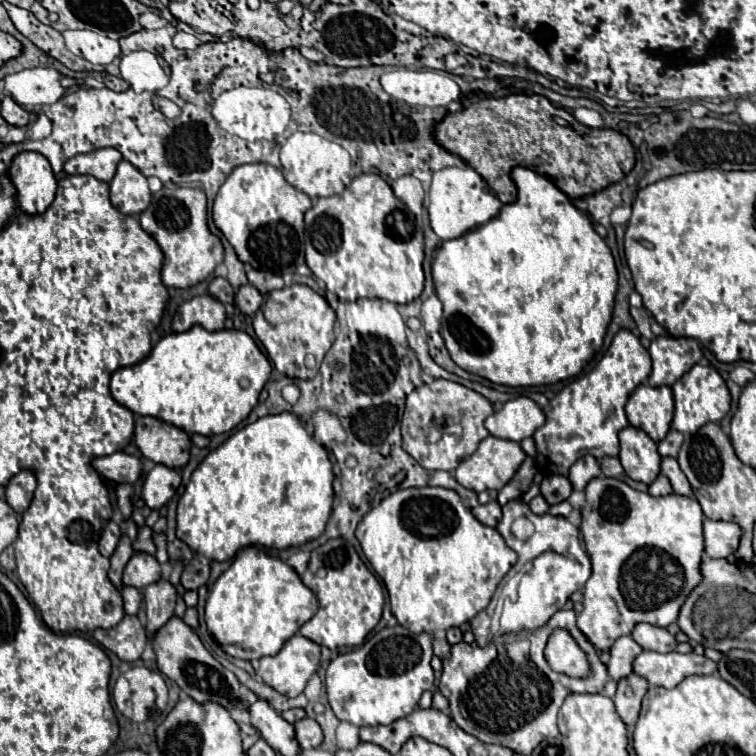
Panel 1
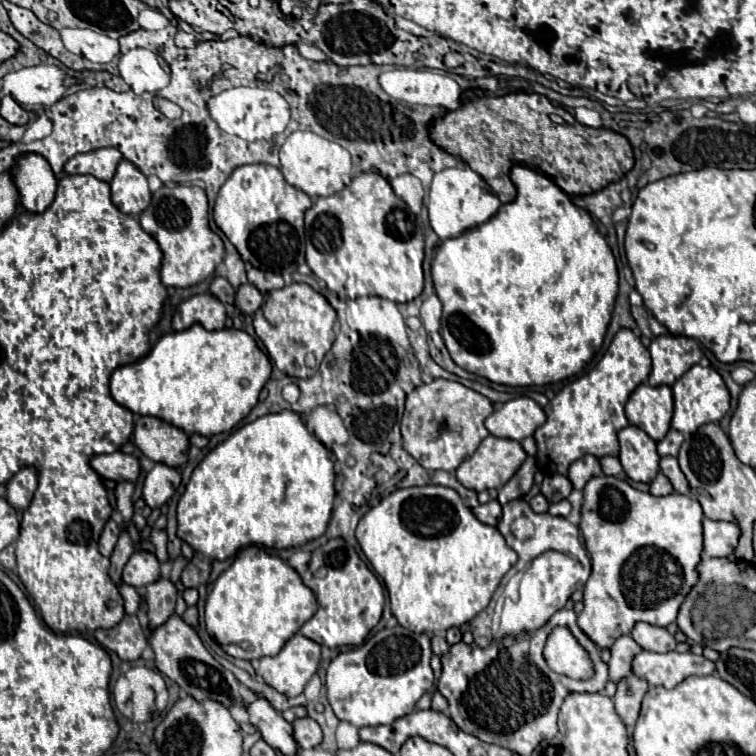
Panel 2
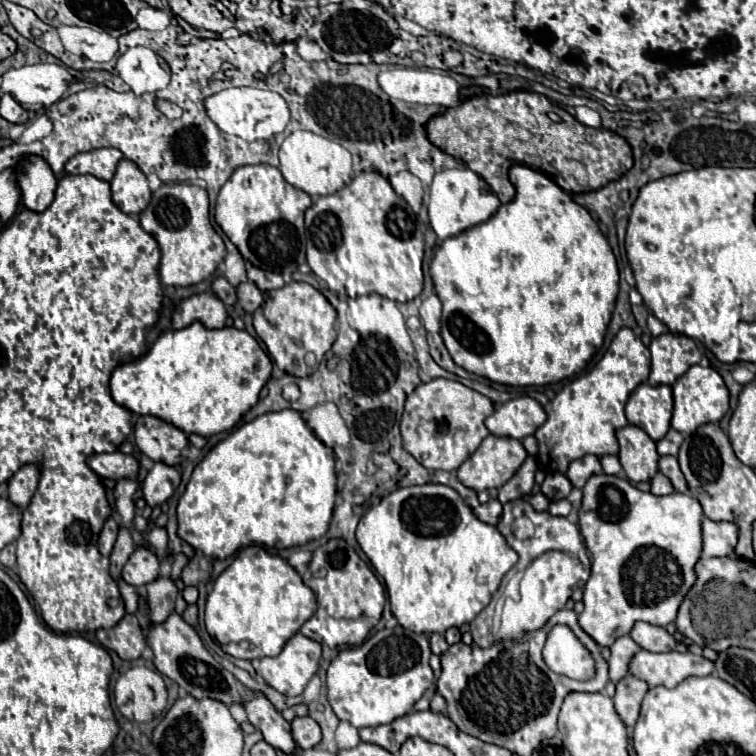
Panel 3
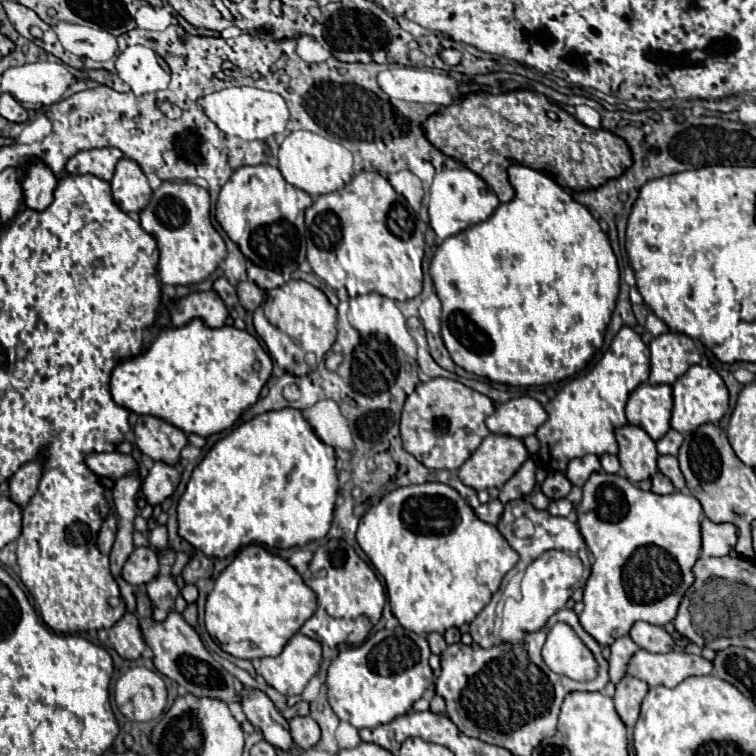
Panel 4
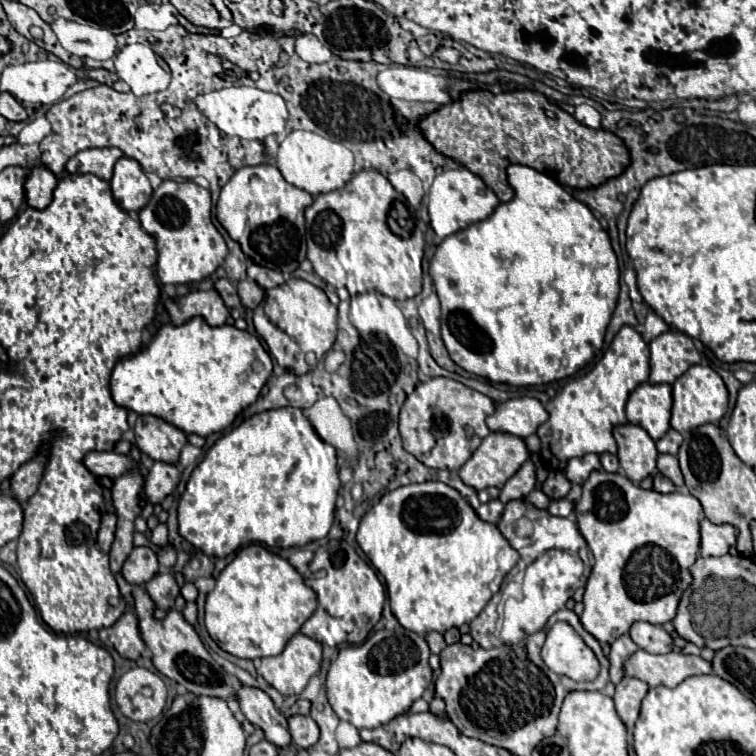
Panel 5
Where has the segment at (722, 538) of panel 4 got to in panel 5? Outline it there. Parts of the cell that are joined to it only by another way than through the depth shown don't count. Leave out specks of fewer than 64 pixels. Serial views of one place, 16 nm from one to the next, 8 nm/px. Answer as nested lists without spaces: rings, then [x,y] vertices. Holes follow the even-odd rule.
[[[708,518],[700,520],[700,554],[724,556],[736,544],[736,528],[730,524],[712,524]]]

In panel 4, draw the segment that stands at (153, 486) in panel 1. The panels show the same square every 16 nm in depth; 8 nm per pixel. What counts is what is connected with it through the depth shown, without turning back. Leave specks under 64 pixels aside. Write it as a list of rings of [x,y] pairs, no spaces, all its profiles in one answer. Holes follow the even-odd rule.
[[[154,462],[152,470],[148,472],[144,480],[144,496],[146,500],[156,506],[162,504],[164,498],[168,498],[180,482],[180,468],[170,466],[164,462]]]

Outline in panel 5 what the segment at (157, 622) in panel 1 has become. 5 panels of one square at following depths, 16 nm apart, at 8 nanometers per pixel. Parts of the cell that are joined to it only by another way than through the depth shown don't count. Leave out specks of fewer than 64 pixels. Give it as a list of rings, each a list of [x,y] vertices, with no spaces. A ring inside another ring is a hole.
[[[158,572],[144,586],[146,586],[148,594],[152,596],[152,600],[156,602],[156,606],[158,606],[158,610],[156,610],[158,618],[162,618],[174,606],[174,598],[180,594],[180,588],[178,588],[176,578],[174,578],[172,572],[166,572],[166,574]]]

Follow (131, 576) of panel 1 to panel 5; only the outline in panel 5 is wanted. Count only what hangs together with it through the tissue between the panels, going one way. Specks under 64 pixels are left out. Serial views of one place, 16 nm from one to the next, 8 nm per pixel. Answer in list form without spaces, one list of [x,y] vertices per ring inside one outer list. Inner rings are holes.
[[[134,546],[122,566],[124,578],[136,586],[148,582],[158,572],[158,558],[150,546]]]

